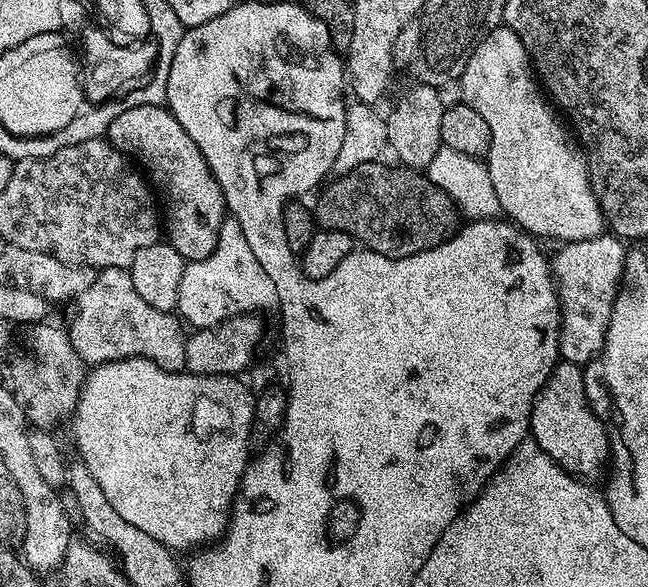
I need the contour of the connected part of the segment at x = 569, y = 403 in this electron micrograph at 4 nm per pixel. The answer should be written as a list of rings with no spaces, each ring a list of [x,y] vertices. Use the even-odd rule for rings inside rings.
[[[562,360],[557,363],[548,379],[535,396],[532,416],[528,420],[531,439],[536,441],[543,452],[550,454],[558,466],[566,469],[571,476],[596,482],[610,464],[610,432],[605,421],[592,411],[585,392],[583,367]]]

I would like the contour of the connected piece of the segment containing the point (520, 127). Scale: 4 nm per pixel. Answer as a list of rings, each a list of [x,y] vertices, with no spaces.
[[[503,26],[493,27],[489,32],[492,33],[485,40],[483,37],[470,54],[459,83],[463,103],[474,106],[474,110],[482,114],[486,126],[490,126],[490,150],[486,163],[490,170],[490,182],[494,182],[494,194],[498,194],[501,213],[517,228],[537,238],[549,236],[559,242],[571,242],[601,235],[606,225],[600,203],[592,193],[592,179],[588,176],[589,157],[570,135],[565,121],[542,91],[532,62],[528,59],[526,46],[522,46],[518,34]]]

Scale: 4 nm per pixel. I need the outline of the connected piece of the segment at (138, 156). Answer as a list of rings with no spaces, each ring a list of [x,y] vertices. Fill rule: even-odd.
[[[164,104],[130,106],[130,110],[122,110],[122,114],[118,114],[118,118],[114,118],[114,122],[110,122],[106,139],[117,150],[135,161],[157,189],[159,189],[158,187],[164,188],[162,224],[166,229],[167,243],[172,244],[174,250],[178,250],[178,254],[182,254],[182,258],[186,262],[206,258],[216,248],[220,228],[226,219],[224,195],[202,154],[202,150],[198,150],[198,146],[194,146],[190,134],[186,134],[186,130],[182,130],[178,118],[174,118],[174,114],[169,112]]]

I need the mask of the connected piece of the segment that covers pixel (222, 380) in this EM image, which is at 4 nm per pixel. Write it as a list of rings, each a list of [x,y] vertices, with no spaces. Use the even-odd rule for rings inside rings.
[[[131,356],[125,360],[111,360],[105,364],[97,364],[84,377],[76,409],[70,420],[72,434],[76,438],[76,448],[80,451],[79,461],[90,470],[90,474],[94,474],[98,487],[102,489],[102,494],[106,494],[110,506],[114,506],[114,510],[118,510],[119,516],[126,518],[126,522],[138,526],[138,530],[150,534],[150,538],[162,542],[170,549],[200,550],[219,541],[220,537],[228,531],[232,503],[236,501],[236,491],[240,489],[242,474],[248,469],[250,459],[248,446],[250,447],[253,443],[251,424],[254,392],[251,392],[240,380],[243,379],[236,376],[200,376],[198,373],[187,370],[171,372],[162,365],[150,362],[141,356]]]

